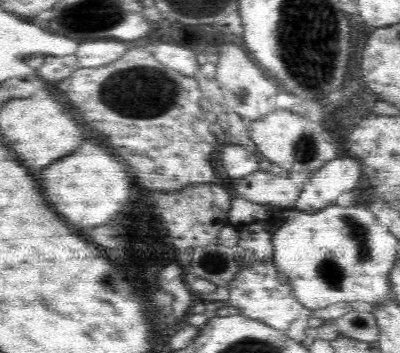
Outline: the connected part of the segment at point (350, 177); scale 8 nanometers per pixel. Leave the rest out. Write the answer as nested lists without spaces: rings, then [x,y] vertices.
[[[346,155],[337,156],[336,159],[328,161],[322,169],[314,172],[309,176],[303,177],[301,180],[301,192],[295,202],[295,208],[302,212],[314,213],[334,204],[337,197],[343,193],[351,191],[356,187],[361,176],[361,161],[357,157]]]

